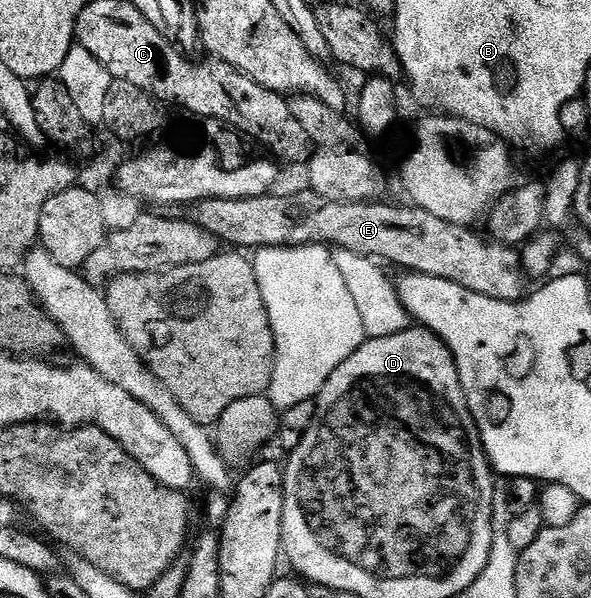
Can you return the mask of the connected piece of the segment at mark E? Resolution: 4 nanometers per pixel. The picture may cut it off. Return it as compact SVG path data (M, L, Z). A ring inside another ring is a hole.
M311 190L293 196L276 195L245 200L202 200L191 209L190 216L198 226L236 250L298 248L302 244L335 246L380 262L389 260L400 270L446 278L486 298L515 302L525 299L529 291L530 277L524 271L521 253L513 245L480 237L471 227L434 218L434 214L421 208L399 208L389 202L334 202Z

